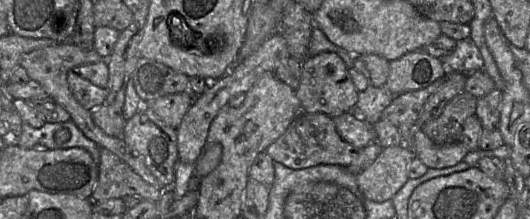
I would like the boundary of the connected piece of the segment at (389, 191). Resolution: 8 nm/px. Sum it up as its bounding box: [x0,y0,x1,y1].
[357,144,415,203]

